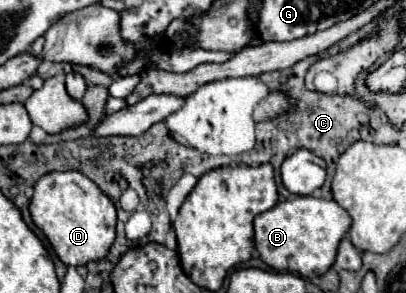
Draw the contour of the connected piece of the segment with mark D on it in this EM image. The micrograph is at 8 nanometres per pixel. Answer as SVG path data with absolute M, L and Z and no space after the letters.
M78 170L50 172L42 176L34 186L30 214L66 266L82 266L92 260L102 260L116 236L114 202Z

